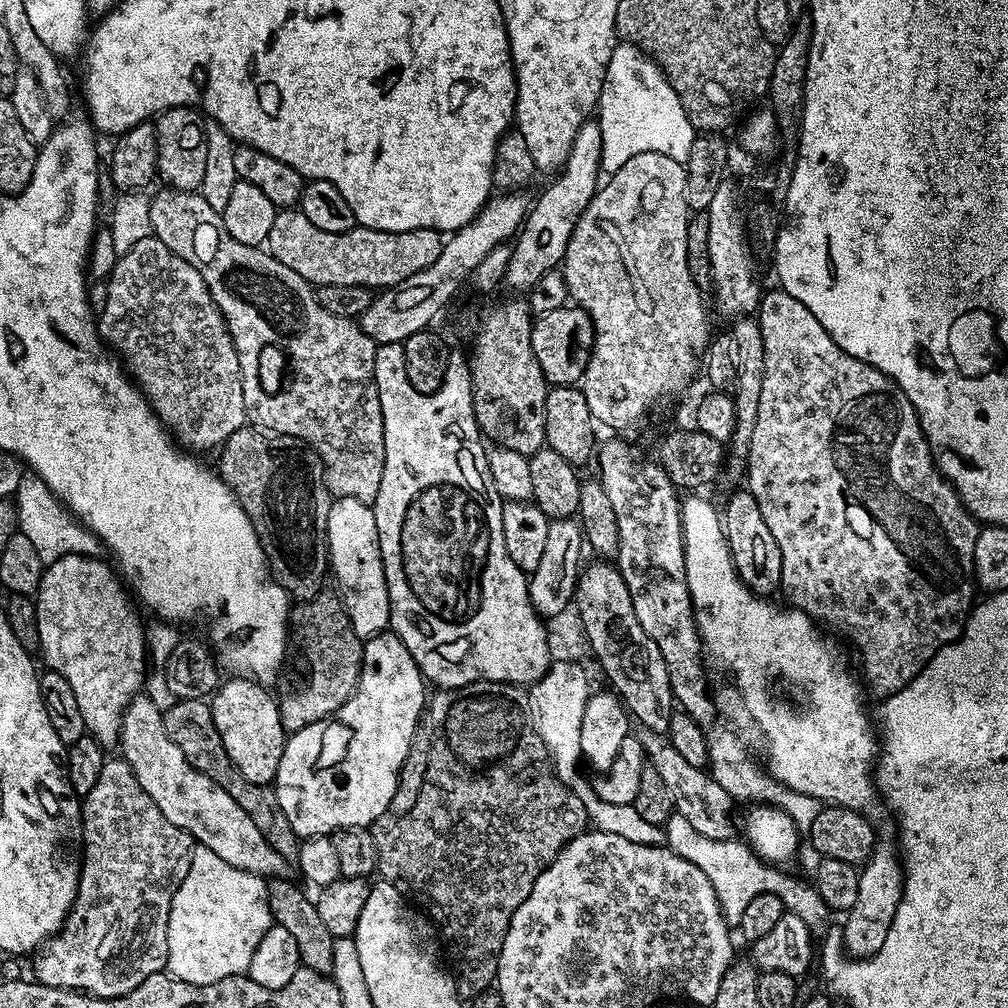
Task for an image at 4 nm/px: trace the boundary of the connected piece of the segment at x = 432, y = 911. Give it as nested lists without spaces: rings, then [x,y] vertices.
[[[479,680],[455,690],[441,691],[439,695],[440,701],[436,704],[436,713],[431,713],[427,717],[432,727],[430,766],[426,766],[426,782],[422,782],[422,794],[418,794],[418,802],[414,802],[414,806],[401,816],[391,814],[379,816],[370,825],[370,831],[376,847],[376,867],[379,875],[389,880],[404,897],[419,905],[430,917],[433,925],[438,929],[439,939],[446,945],[446,960],[449,960],[447,963],[455,979],[457,992],[461,997],[471,998],[489,991],[495,985],[498,958],[502,954],[502,946],[510,922],[514,918],[514,910],[518,910],[518,906],[526,902],[530,890],[534,890],[534,882],[538,874],[546,870],[546,866],[550,866],[550,862],[558,858],[565,844],[585,831],[590,823],[582,802],[559,780],[554,771],[554,765],[548,755],[548,747],[534,730],[529,693],[521,685],[506,684],[503,680]]]

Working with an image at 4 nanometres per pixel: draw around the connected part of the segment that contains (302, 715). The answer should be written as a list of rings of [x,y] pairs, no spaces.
[[[321,590],[317,596],[297,603],[290,612],[290,624],[294,629],[294,644],[304,655],[304,668],[308,671],[308,685],[301,692],[279,701],[280,721],[285,733],[291,734],[319,720],[327,720],[350,699],[356,691],[356,683],[362,670],[364,640],[354,634],[354,626],[348,617],[343,599],[329,590]]]

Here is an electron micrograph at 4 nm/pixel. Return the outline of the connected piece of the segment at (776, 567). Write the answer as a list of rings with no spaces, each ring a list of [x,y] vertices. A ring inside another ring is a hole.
[[[747,490],[734,493],[724,508],[722,504],[722,523],[736,575],[757,596],[771,597],[771,592],[780,588],[782,550],[778,550],[778,542],[774,542],[774,534],[770,534],[770,526],[766,526],[766,518],[762,518],[758,502],[754,502],[754,494]]]

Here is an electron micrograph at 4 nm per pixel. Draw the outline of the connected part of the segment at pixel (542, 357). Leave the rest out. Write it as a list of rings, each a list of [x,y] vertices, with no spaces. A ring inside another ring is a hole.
[[[579,306],[550,310],[550,314],[536,316],[532,325],[534,358],[538,358],[544,379],[552,386],[572,386],[583,381],[595,341],[596,331],[590,314]]]

